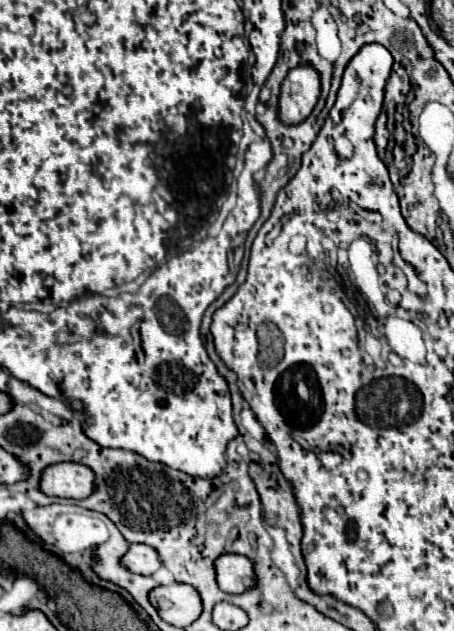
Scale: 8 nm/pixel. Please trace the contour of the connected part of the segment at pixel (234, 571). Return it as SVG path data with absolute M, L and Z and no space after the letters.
M221 555L215 561L217 583L225 593L245 593L257 585L257 575L253 573L253 561L243 555Z

